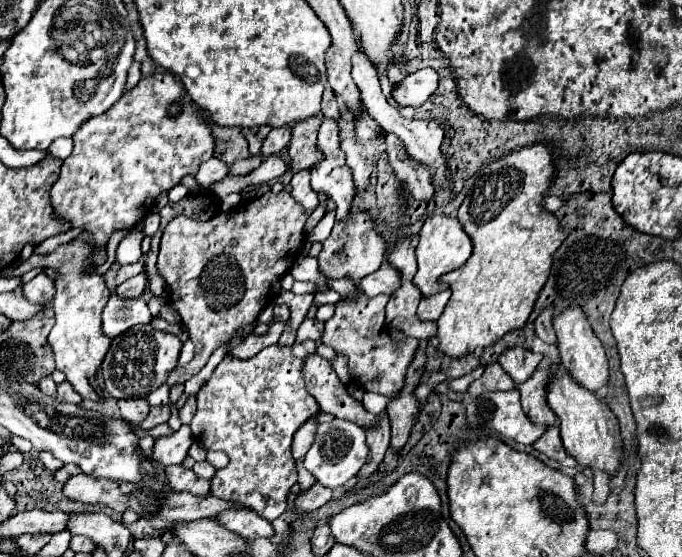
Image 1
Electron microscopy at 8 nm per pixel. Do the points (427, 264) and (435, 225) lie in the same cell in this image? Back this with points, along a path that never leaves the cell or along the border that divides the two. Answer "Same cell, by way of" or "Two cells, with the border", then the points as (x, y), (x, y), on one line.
Same cell, by way of (434, 251)

